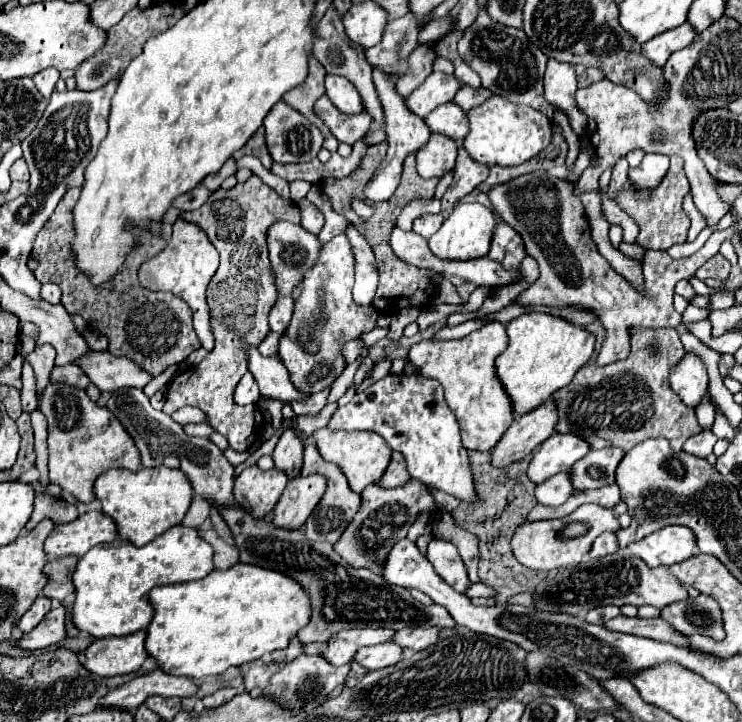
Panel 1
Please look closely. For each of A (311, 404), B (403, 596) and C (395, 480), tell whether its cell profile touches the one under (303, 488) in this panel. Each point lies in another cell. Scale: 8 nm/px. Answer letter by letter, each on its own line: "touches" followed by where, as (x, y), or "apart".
A: apart
B: touches (285, 526)
C: apart

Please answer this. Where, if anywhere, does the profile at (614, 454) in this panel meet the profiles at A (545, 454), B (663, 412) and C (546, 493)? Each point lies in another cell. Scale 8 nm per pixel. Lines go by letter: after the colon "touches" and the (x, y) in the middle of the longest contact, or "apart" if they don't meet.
A: touches (580, 459)
B: touches (610, 447)
C: touches (572, 480)

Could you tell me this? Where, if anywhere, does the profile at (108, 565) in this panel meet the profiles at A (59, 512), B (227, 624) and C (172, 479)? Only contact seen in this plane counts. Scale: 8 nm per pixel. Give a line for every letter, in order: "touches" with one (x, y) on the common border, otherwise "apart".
A: apart
B: touches (170, 584)
C: touches (151, 540)

